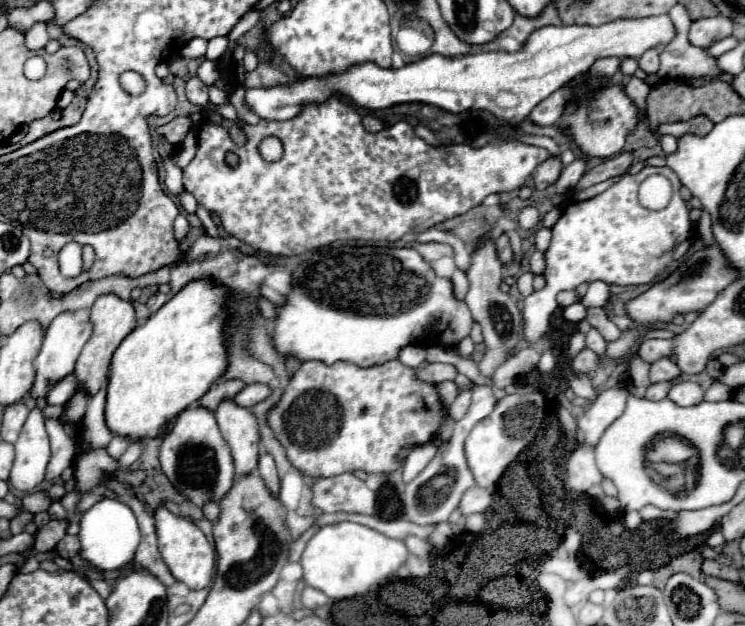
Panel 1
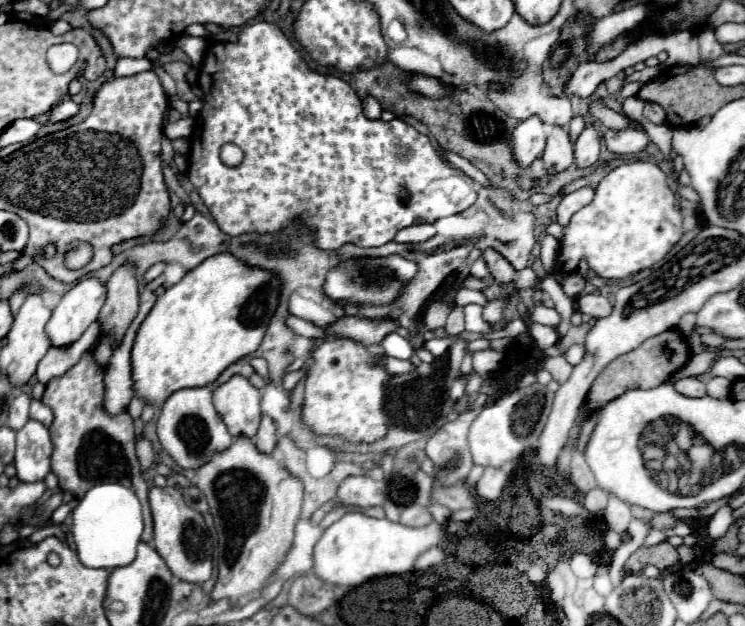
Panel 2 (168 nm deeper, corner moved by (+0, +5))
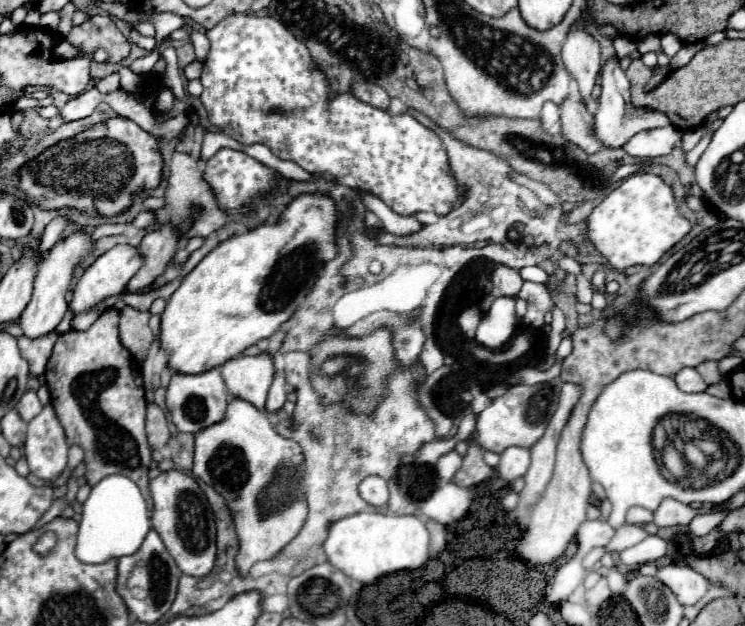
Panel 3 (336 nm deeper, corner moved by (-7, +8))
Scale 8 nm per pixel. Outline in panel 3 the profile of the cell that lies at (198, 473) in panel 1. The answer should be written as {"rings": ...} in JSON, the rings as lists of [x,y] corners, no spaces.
{"rings":[[[217,367],[197,373],[197,375],[173,373],[171,383],[167,387],[167,409],[179,431],[195,433],[195,431],[209,427],[223,419],[225,407],[227,407],[227,397],[229,397],[229,393],[221,379],[221,371]]]}

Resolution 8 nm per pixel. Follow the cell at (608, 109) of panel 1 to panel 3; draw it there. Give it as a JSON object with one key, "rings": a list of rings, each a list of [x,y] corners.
{"rings":[[[667,125],[667,127],[659,127],[659,129],[651,129],[651,131],[643,131],[637,133],[635,137],[631,137],[625,143],[625,151],[633,157],[661,157],[673,151],[673,147],[683,139],[683,131],[675,129],[675,125]]]}

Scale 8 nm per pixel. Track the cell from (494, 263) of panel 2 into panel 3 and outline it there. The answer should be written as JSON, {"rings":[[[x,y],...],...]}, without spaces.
{"rings":[[[495,265],[491,271],[491,283],[493,283],[493,289],[489,293],[489,303],[497,297],[517,297],[521,291],[523,279],[515,269]]]}

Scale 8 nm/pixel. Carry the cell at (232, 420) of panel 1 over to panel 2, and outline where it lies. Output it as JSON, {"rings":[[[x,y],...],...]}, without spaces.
{"rings":[[[232,376],[228,382],[220,384],[214,390],[214,408],[216,412],[222,416],[228,432],[232,436],[240,436],[240,432],[244,432],[244,436],[254,438],[260,426],[260,390],[256,390],[248,378],[244,376]]]}

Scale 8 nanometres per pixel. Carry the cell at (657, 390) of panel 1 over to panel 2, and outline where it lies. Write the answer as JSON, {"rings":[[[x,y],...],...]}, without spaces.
{"rings":[[[708,350],[708,352],[702,352],[702,354],[696,354],[692,356],[684,368],[680,368],[668,382],[676,382],[680,378],[688,378],[688,376],[700,376],[700,374],[706,374],[712,366],[716,358],[716,350]]]}

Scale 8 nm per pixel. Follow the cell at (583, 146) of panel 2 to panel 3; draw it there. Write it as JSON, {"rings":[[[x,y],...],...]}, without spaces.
{"rings":[[[617,55],[609,57],[603,63],[603,69],[601,69],[601,87],[603,87],[603,91],[601,91],[601,97],[599,97],[599,107],[595,111],[595,135],[607,147],[623,147],[639,131],[669,125],[669,119],[663,113],[633,107],[631,91],[629,91],[629,79],[625,76],[625,71],[621,69]]]}

